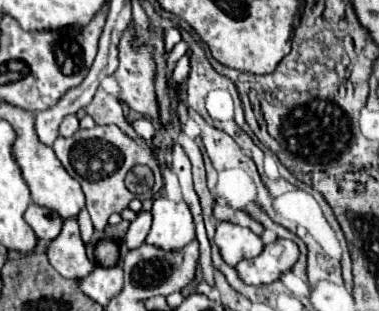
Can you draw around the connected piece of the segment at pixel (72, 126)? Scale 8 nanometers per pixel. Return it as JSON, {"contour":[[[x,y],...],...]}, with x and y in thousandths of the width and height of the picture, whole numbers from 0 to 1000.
{"contour":[[[177,373],[177,379],[161,392],[156,431],[177,444],[177,437],[193,437],[203,418],[208,418],[208,386],[203,386],[203,373]]]}

